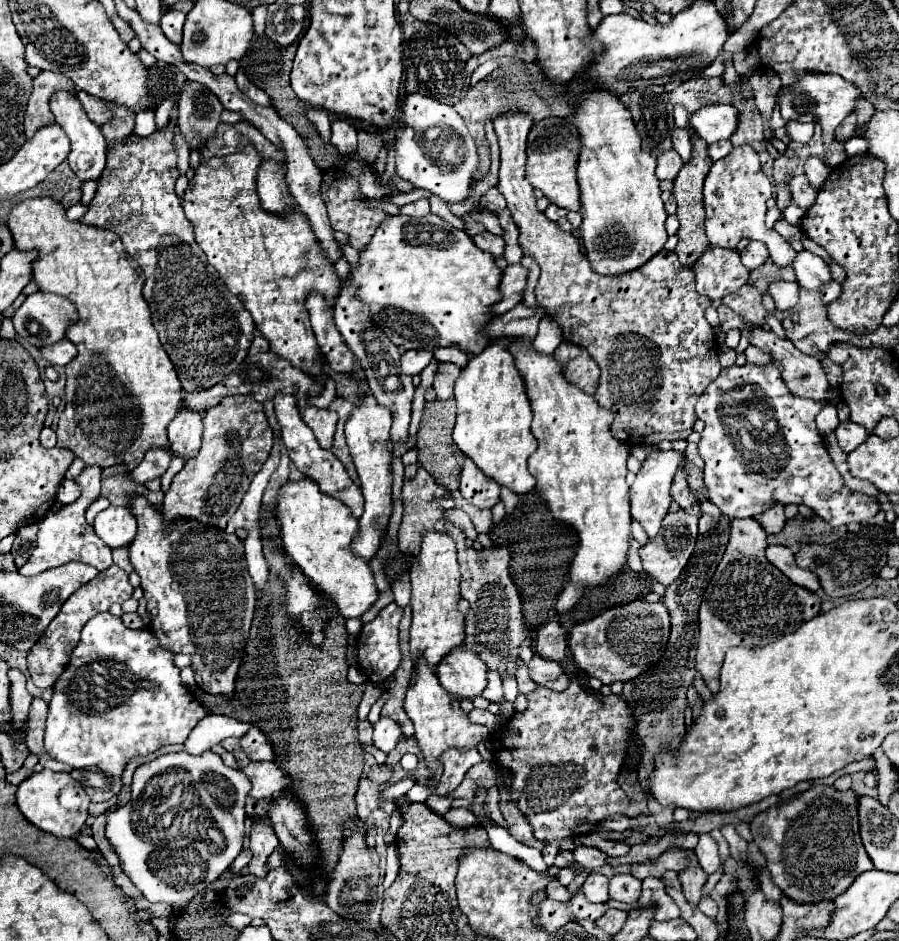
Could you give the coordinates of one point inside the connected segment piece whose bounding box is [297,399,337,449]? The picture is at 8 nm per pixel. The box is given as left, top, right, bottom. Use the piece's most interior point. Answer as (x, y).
(322, 422)

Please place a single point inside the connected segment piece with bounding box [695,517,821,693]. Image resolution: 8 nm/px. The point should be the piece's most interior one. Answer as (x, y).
(748, 603)

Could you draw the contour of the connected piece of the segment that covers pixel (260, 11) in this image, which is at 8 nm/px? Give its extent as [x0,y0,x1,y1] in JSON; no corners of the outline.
[252,5,267,35]

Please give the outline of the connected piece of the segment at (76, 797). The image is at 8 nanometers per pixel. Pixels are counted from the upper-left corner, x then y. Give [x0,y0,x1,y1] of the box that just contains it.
[17,769,89,837]

